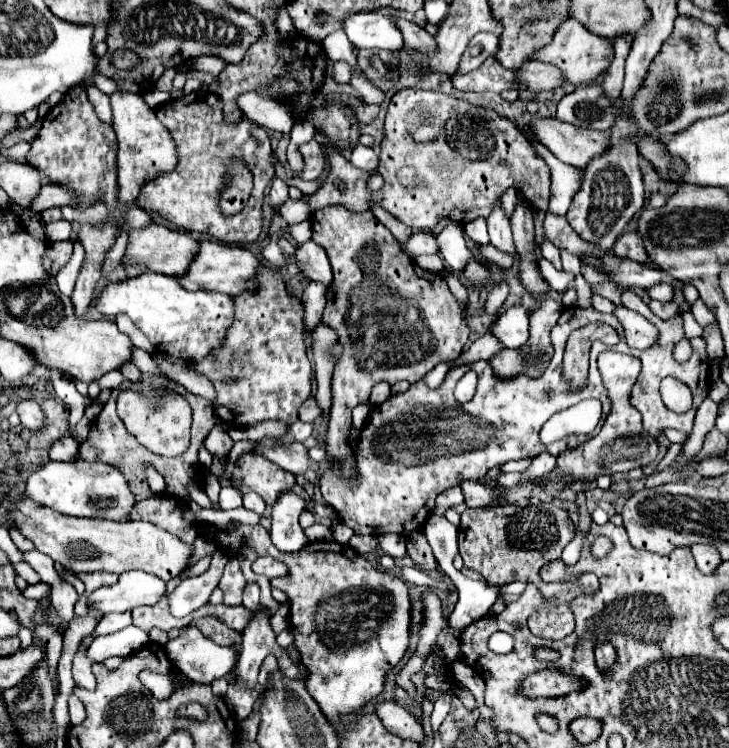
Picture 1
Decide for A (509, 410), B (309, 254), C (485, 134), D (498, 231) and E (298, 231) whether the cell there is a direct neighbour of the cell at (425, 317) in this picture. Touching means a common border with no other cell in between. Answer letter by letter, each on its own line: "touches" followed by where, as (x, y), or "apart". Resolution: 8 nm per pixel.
A: touches (352, 459)
B: touches (327, 258)
C: touches (341, 206)
D: apart
E: touches (311, 229)

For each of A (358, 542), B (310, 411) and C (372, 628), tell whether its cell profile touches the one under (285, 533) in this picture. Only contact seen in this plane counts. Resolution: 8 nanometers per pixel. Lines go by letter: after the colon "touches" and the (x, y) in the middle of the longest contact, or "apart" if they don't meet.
A: apart
B: apart
C: touches (282, 550)

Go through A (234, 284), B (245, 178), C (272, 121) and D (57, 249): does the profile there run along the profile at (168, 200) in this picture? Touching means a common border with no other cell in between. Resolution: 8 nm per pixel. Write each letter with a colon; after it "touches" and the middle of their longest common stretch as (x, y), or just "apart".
A: touches (230, 243)
B: touches (228, 182)
C: touches (257, 124)
D: apart

